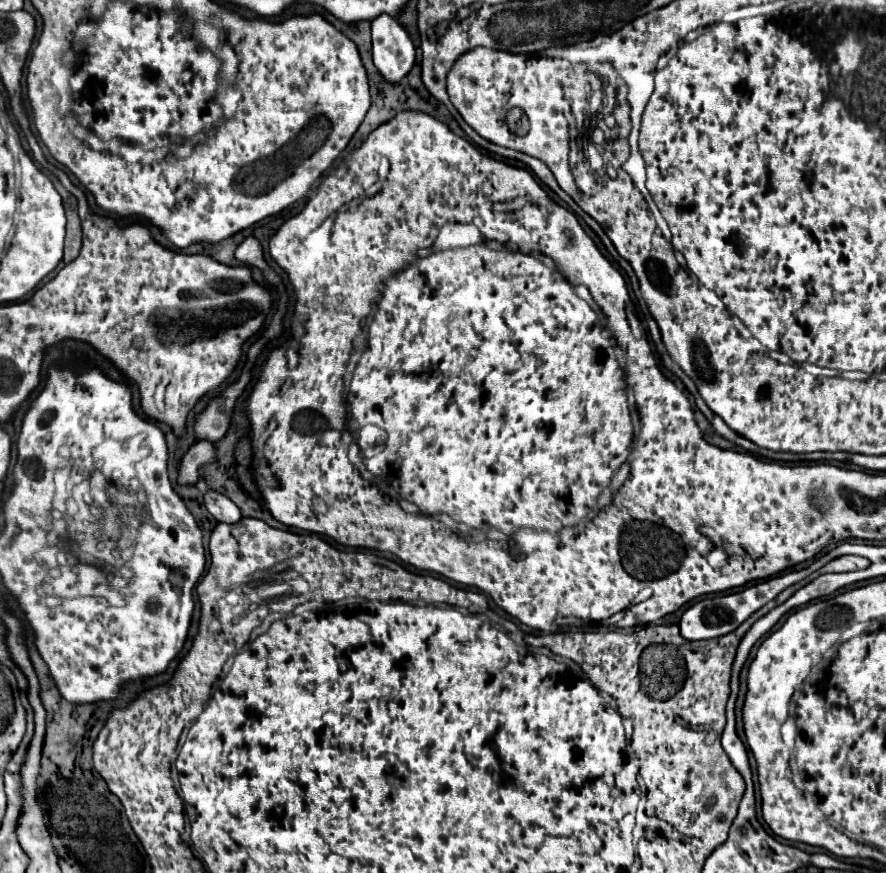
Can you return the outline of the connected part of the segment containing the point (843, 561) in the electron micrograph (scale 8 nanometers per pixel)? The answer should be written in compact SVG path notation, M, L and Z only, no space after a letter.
M840 556L830 562L830 572L854 572L854 570L864 570L870 566L868 558L862 556Z

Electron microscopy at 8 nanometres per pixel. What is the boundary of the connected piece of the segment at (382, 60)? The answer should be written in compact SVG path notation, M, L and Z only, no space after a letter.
M380 14L370 24L374 64L388 82L398 84L414 66L414 44L394 16Z

